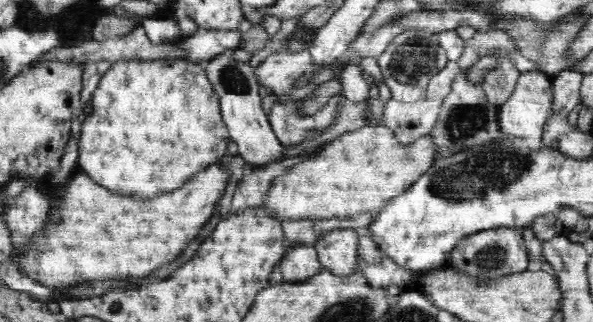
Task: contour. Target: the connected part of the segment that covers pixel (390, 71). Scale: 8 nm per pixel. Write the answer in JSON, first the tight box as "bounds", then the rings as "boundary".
{"bounds":[379,27,446,103],"boundary":[[[406,27],[402,33],[398,33],[390,39],[386,51],[379,57],[379,64],[383,79],[390,88],[391,97],[403,102],[414,103],[418,99],[426,97],[427,84],[432,75],[436,75],[446,65],[446,54],[438,46],[437,34],[416,27]]]}

